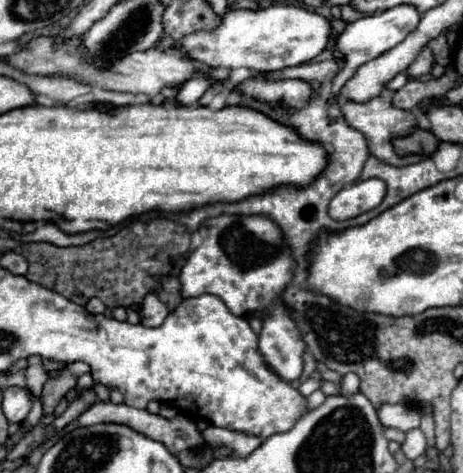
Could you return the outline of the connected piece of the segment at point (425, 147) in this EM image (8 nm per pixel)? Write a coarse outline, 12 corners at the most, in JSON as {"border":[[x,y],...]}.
{"border":[[416,127],[410,135],[394,137],[398,155],[430,155],[440,141]]}

